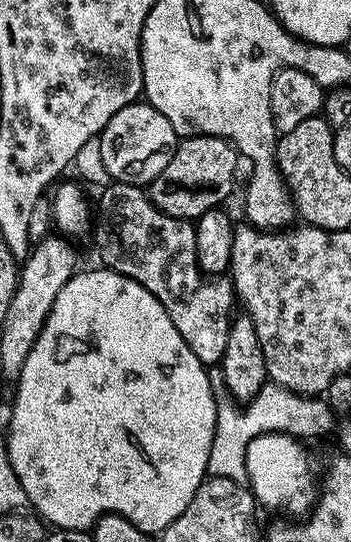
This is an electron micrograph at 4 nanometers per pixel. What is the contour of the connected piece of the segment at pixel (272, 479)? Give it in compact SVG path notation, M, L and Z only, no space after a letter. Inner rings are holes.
M262 434L247 449L247 482L260 507L284 510L287 514L303 514L317 501L317 474L302 441L284 440L278 434Z

